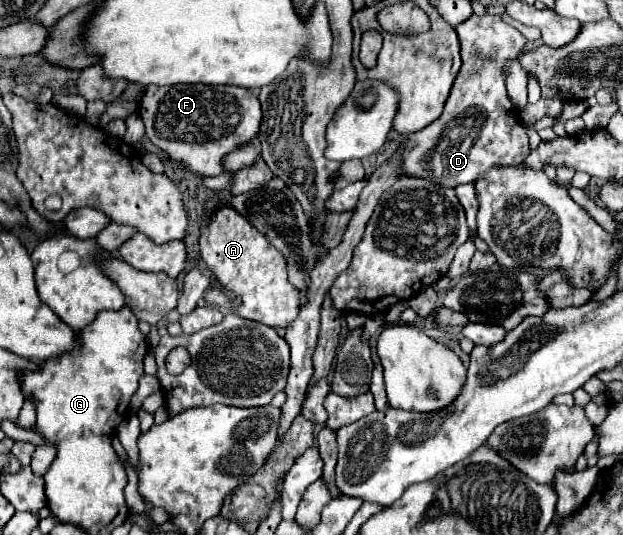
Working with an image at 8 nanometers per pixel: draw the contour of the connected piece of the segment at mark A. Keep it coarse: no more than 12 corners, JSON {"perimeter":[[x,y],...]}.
{"perimeter":[[235,209],[199,247],[235,315],[275,329],[297,319],[283,255]]}

